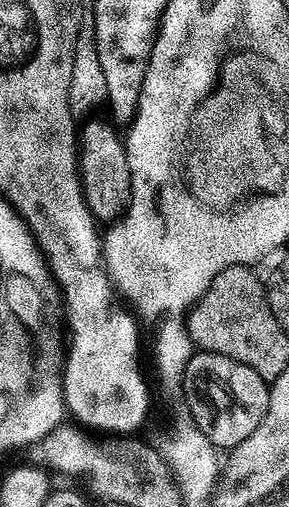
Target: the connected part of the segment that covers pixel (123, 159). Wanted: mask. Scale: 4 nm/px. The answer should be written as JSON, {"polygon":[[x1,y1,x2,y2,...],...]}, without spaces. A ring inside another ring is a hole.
{"polygon":[[88,122,81,130,79,127,78,177,84,203,90,208,92,217,97,223,111,224,128,207,128,200,132,197,132,181,123,141,119,137,116,139,115,132,111,130,113,127,105,122]]}

